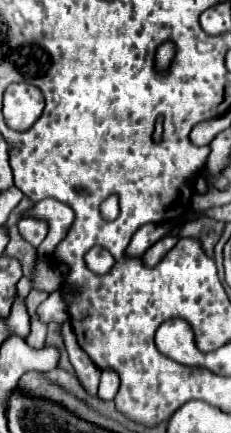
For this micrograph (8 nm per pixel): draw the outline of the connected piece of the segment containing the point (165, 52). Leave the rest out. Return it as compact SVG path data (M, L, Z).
M164 44L164 46L160 46L160 50L158 50L158 60L156 60L156 66L164 70L164 66L168 66L168 62L172 60L172 52L174 52L174 46L172 46L172 44Z

